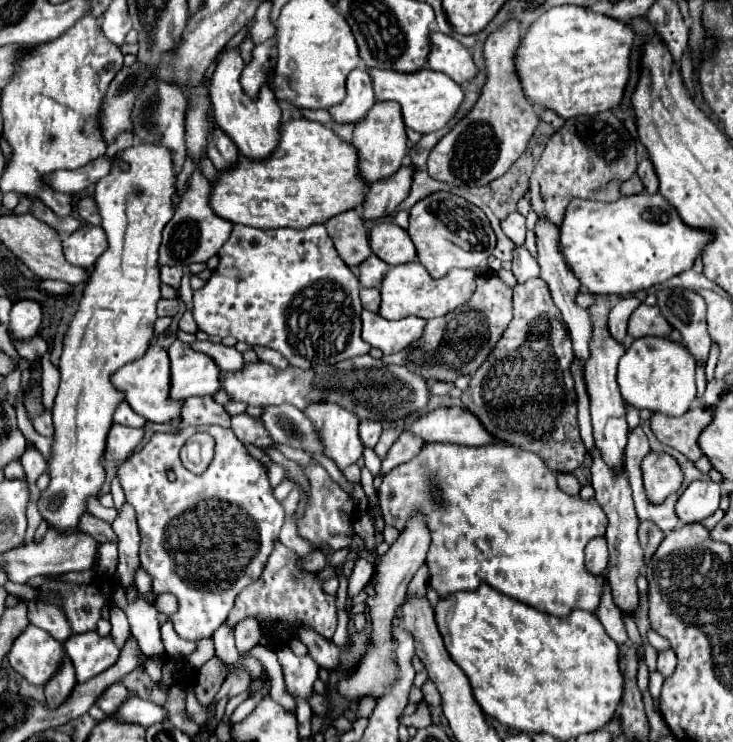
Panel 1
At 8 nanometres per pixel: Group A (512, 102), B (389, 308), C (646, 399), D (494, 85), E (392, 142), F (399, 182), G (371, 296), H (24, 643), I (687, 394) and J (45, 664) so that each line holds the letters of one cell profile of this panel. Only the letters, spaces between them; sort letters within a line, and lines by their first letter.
A D
B
C I
E
F
G
H J

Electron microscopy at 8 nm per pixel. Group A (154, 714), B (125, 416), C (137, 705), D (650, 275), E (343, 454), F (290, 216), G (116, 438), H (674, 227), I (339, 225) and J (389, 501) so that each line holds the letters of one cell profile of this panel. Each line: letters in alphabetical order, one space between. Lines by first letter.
A C
B
D H
E
F
G
I
J

